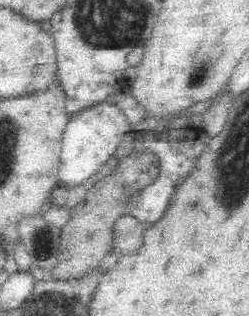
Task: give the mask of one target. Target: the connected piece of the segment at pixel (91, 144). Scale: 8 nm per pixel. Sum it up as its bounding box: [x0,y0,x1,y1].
[58,101,131,184]

